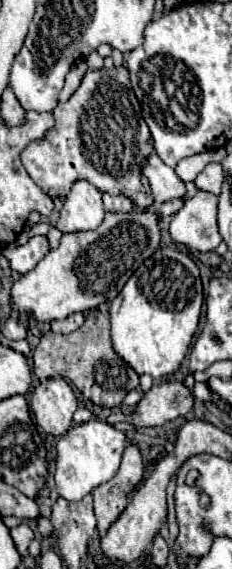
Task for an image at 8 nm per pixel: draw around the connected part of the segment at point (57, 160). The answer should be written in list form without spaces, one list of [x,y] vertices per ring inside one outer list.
[[[124,66],[88,70],[72,98],[54,108],[54,120],[56,128],[22,152],[26,172],[46,194],[66,196],[70,186],[84,178],[100,192],[128,196],[138,208],[148,208],[154,202],[142,176],[142,166],[152,154],[152,138]]]

